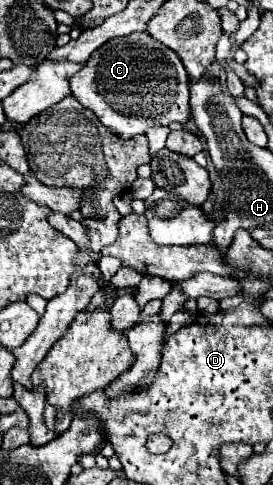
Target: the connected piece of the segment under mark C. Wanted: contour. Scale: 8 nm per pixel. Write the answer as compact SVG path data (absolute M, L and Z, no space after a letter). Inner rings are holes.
M134 32L130 36L108 40L90 56L84 68L70 78L74 98L84 108L90 108L98 116L98 120L112 130L112 134L120 134L120 138L134 138L138 134L144 134L152 126L170 126L172 122L186 124L190 120L188 86L188 72L178 54L166 48L162 42L154 40L148 32Z

